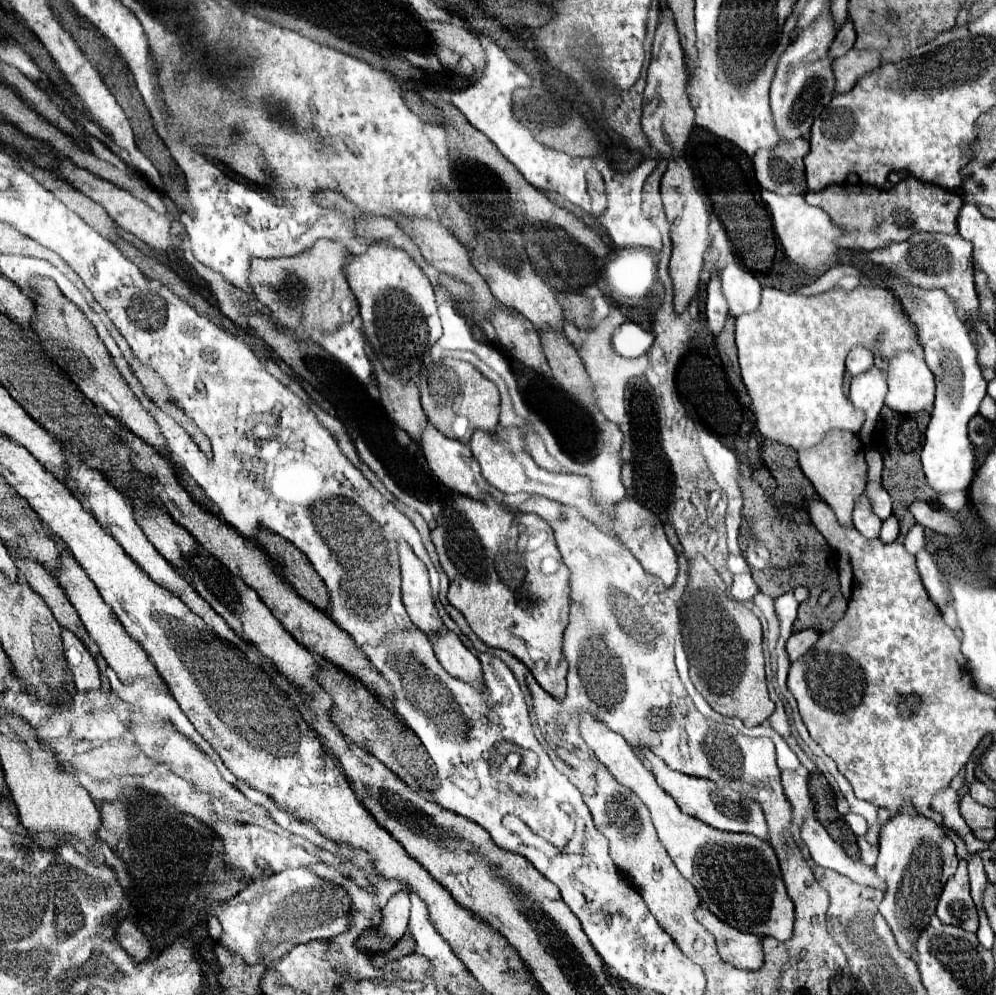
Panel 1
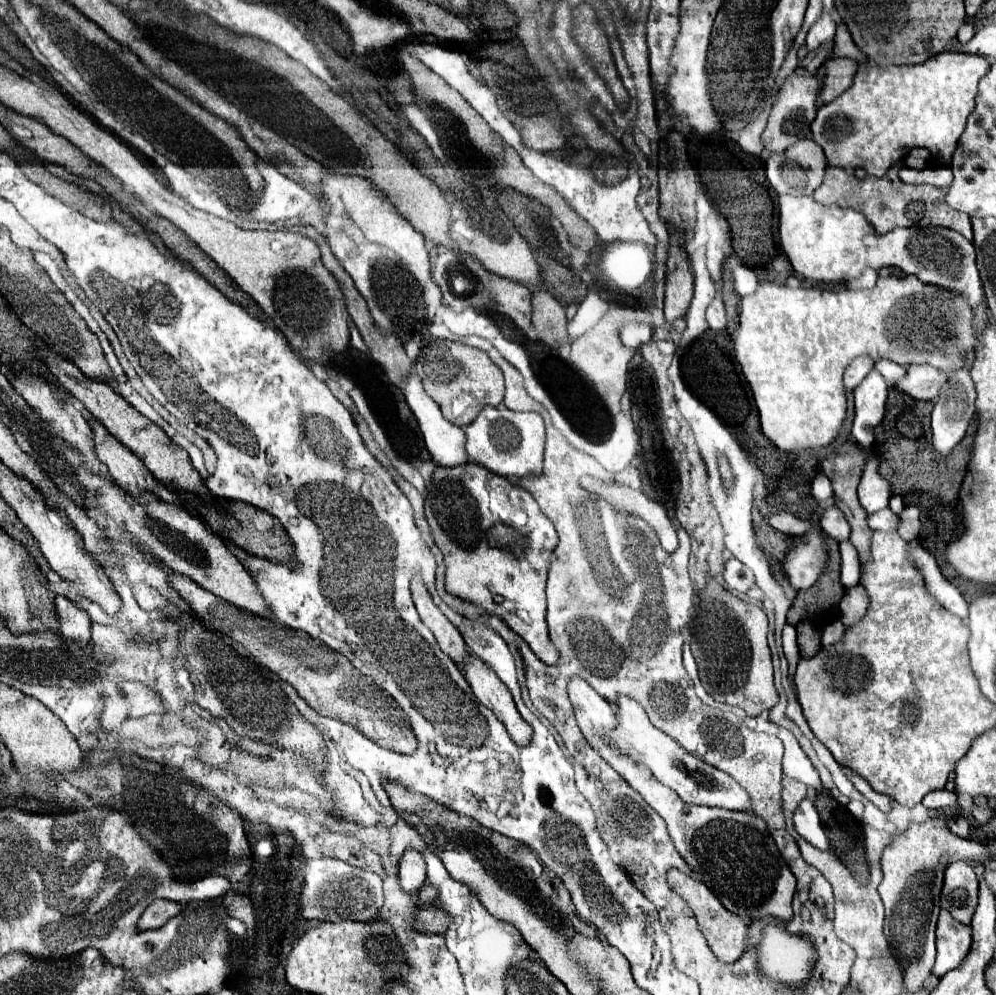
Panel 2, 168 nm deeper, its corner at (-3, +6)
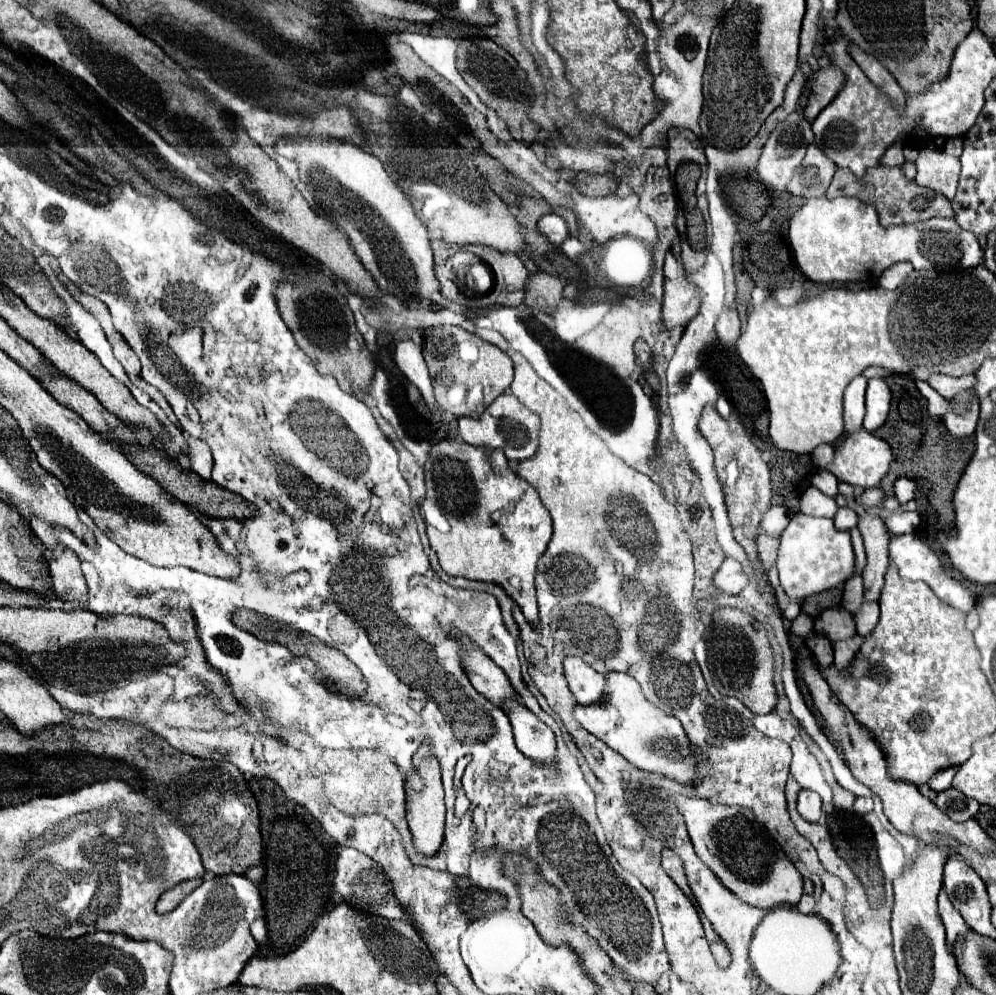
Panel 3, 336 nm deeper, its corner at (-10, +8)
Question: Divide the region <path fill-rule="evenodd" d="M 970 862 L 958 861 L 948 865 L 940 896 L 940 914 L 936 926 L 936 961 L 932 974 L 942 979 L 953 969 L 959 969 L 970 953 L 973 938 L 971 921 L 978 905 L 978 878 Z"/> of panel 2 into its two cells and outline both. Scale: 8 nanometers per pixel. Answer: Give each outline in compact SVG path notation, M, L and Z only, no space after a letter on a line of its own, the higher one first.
M963 861L948 865L940 896L940 908L965 925L971 924L978 905L978 878L971 865Z
M940 910L936 926L936 961L932 974L942 979L953 969L959 969L973 943L970 925L956 921L949 911Z

